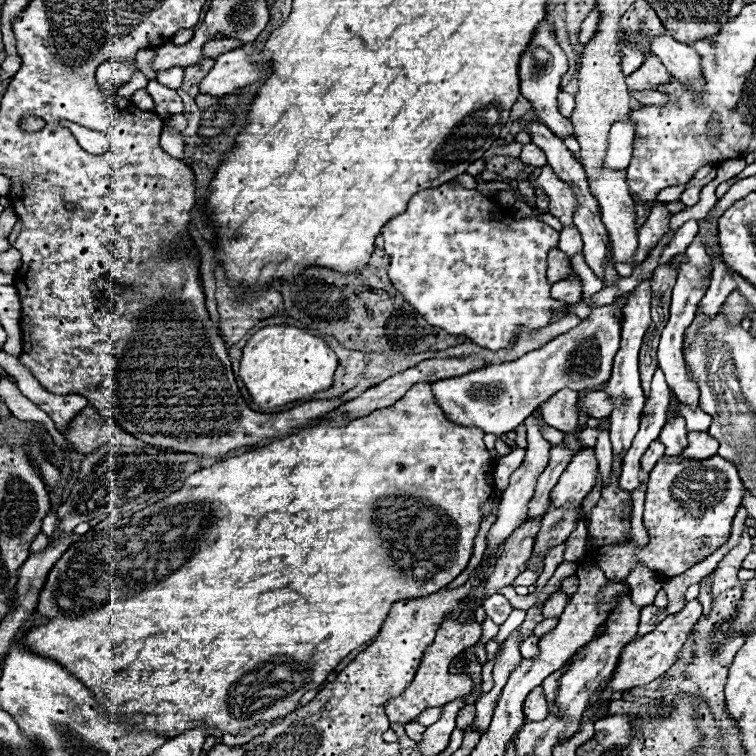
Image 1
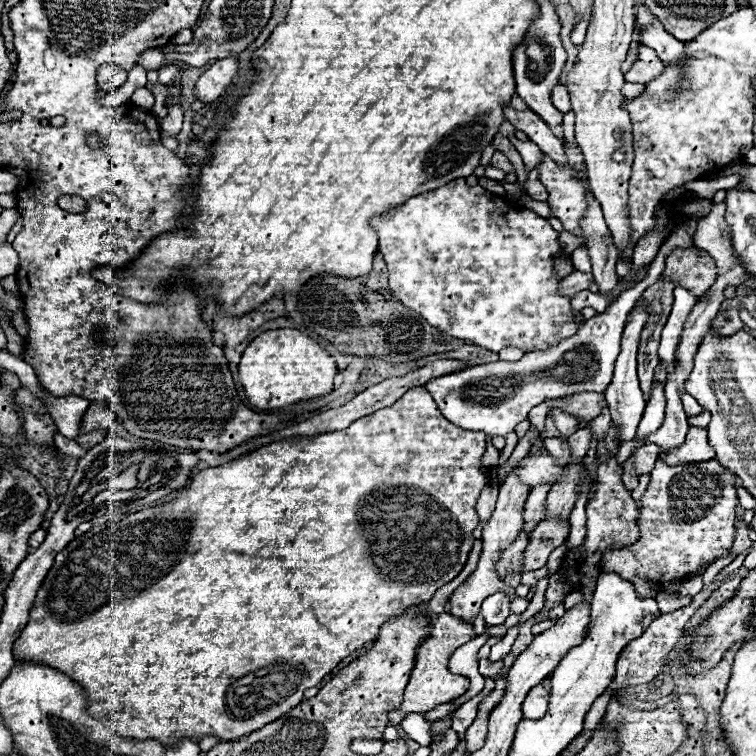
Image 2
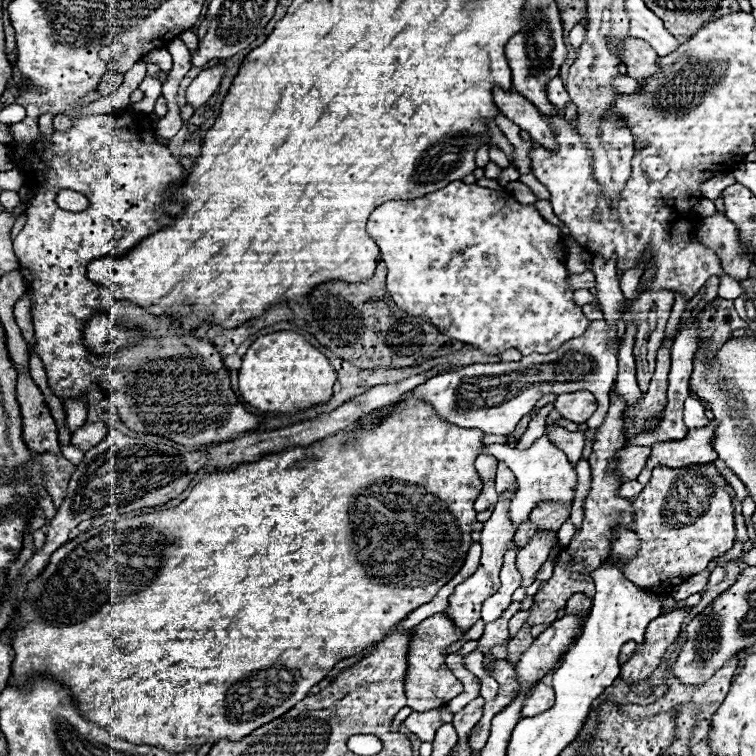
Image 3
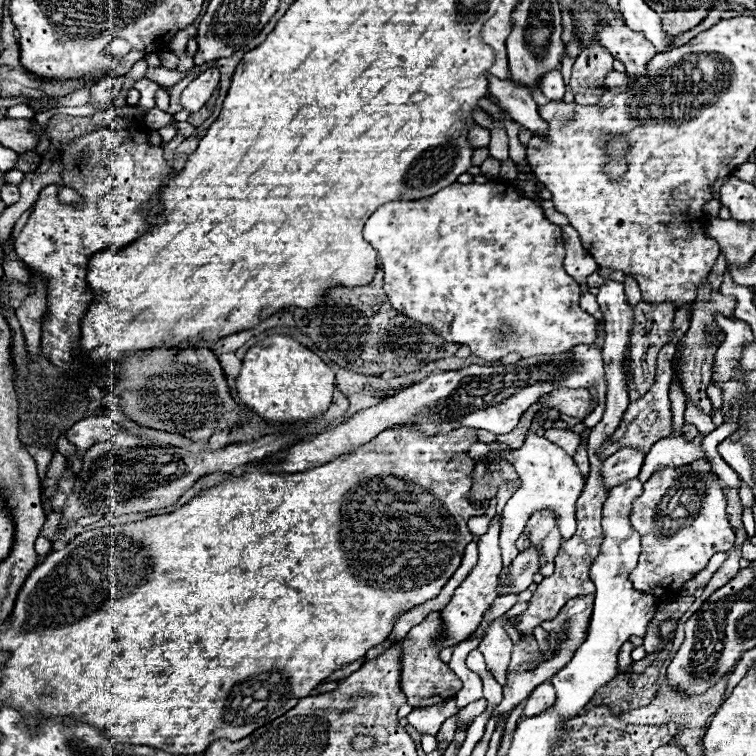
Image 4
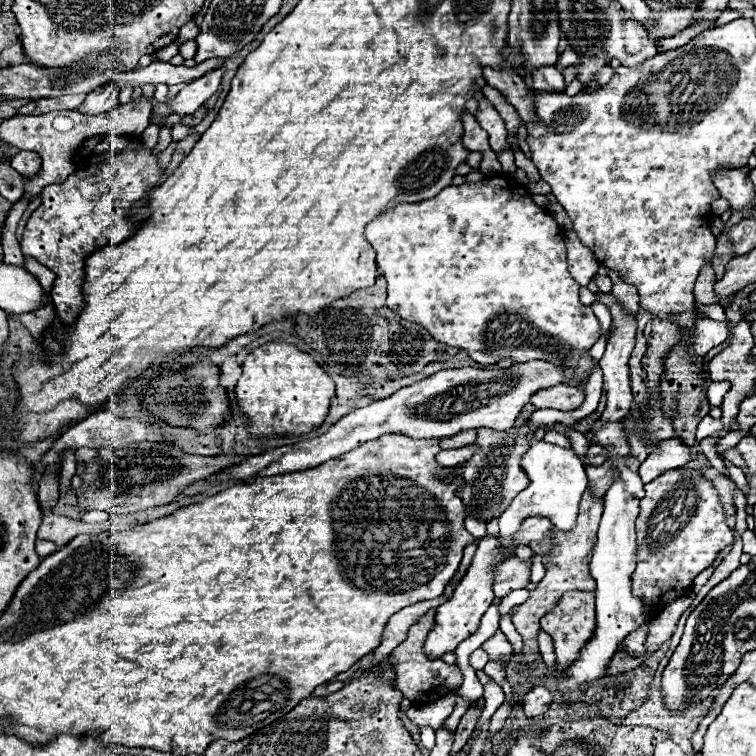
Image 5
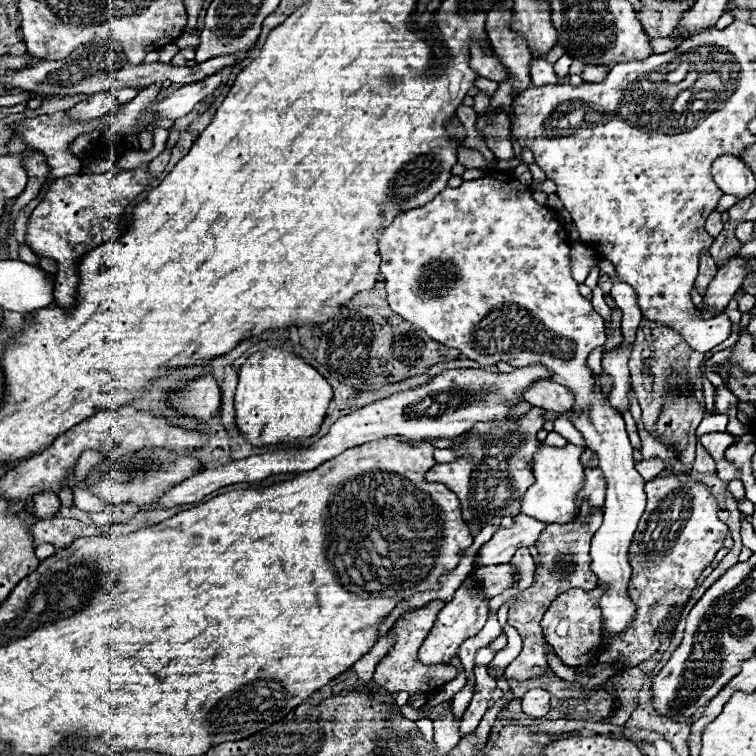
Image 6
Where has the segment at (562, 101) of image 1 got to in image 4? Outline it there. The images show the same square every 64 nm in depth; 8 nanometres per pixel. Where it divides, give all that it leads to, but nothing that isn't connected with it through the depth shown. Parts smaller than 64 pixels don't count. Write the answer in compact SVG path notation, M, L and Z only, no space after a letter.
M560 70L548 72L542 82L540 82L540 92L548 98L548 100L564 100L564 92L566 92L566 84L562 80Z

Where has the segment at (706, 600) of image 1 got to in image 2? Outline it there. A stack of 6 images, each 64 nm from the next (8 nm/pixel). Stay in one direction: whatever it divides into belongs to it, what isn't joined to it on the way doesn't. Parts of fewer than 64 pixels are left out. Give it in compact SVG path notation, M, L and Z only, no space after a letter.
M728 554L726 557L717 558L712 564L710 564L702 574L704 587L711 584L720 570L730 564L735 557L736 554Z

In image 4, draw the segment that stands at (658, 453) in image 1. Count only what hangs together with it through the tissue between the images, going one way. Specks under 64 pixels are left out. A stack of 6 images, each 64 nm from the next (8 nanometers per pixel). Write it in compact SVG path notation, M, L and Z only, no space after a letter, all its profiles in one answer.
M628 446L628 448L620 448L616 450L612 456L608 456L604 460L602 466L602 476L604 476L604 484L608 488L618 486L626 480L632 480L638 476L640 468L642 468L642 460L644 460L644 450Z

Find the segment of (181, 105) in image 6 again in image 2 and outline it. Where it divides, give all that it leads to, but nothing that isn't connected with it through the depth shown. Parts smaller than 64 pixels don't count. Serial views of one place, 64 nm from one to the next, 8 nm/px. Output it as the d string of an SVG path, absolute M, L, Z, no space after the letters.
M228 56L218 60L208 72L204 72L194 88L194 94L202 102L212 102L222 96L230 86L232 80L240 74L240 56Z

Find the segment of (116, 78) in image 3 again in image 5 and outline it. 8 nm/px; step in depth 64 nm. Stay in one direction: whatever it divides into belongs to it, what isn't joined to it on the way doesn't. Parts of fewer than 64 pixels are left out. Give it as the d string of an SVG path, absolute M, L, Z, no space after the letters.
M104 84L102 88L96 88L94 92L88 92L86 100L80 106L80 112L90 114L90 116L100 114L100 112L110 112L112 108L116 108L120 104L118 94L120 94L118 84Z

